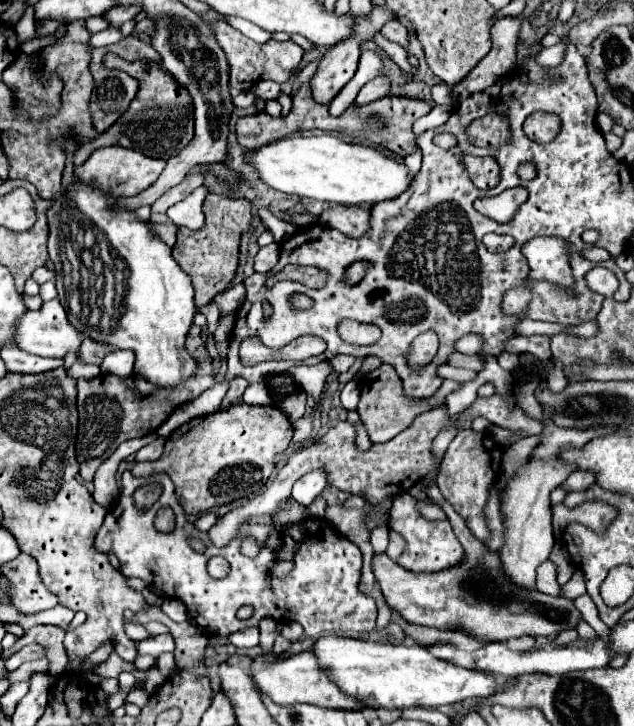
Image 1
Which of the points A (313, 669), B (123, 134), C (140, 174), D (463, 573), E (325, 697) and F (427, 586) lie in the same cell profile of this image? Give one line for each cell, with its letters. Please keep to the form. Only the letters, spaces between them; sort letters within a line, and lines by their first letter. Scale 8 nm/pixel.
A E
B
C
D F

